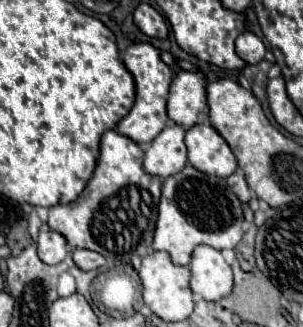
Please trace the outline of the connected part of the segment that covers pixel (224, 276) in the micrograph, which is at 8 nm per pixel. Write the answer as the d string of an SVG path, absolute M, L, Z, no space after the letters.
M198 245L190 261L190 287L206 301L218 301L232 291L232 269L222 253L210 245Z

